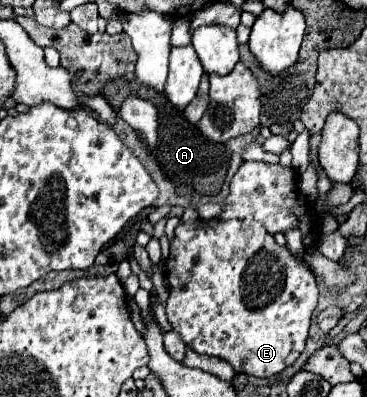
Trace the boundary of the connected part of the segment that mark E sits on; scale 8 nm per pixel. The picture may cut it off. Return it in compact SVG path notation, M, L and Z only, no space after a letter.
M256 220L210 222L204 228L198 228L196 222L178 224L176 236L174 236L172 248L170 248L170 258L166 260L166 284L168 284L168 292L170 292L170 298L166 302L166 316L168 316L170 324L172 324L172 328L182 336L182 340L186 344L190 344L198 354L222 358L228 364L232 364L236 372L256 376L256 378L270 378L274 374L280 374L286 366L294 364L294 360L304 350L304 344L306 344L306 338L308 338L308 328L310 328L310 318L312 318L312 312L314 312L316 300L318 300L316 278L312 276L312 272L308 270L308 266L302 260L296 260L284 246L278 246L274 242L272 234L264 232L264 228L260 224L256 224Z

